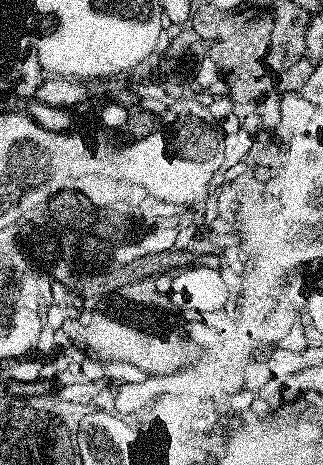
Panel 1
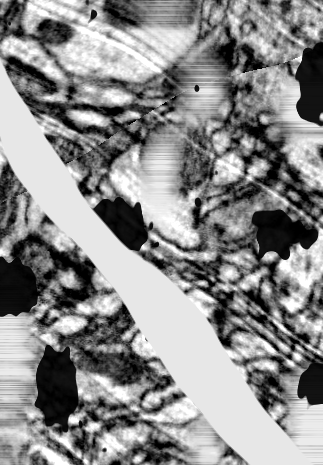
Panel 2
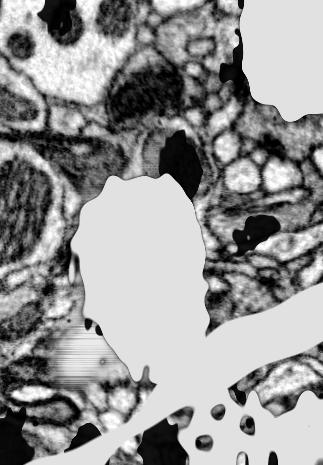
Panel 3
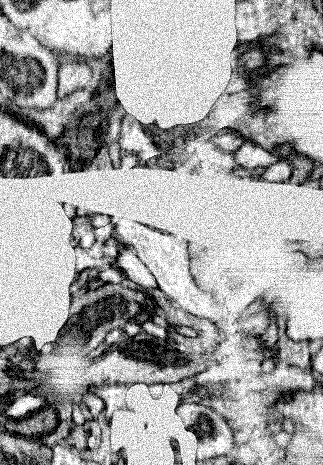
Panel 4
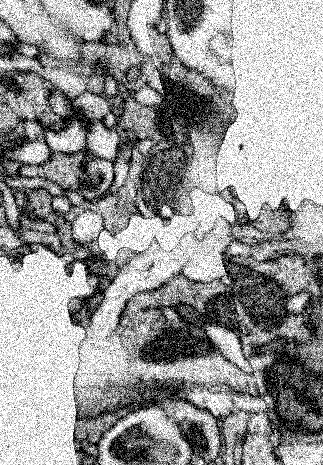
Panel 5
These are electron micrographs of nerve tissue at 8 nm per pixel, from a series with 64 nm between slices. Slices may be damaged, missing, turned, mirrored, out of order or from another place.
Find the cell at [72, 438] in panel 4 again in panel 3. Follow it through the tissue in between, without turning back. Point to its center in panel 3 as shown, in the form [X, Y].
[94, 391]

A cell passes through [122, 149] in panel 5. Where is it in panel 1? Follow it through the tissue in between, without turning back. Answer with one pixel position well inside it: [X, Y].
[238, 144]

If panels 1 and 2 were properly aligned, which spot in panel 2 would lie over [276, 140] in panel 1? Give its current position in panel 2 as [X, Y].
[267, 158]

